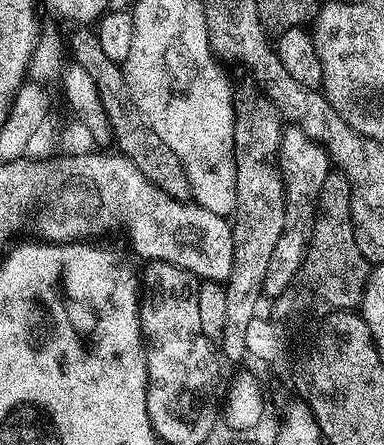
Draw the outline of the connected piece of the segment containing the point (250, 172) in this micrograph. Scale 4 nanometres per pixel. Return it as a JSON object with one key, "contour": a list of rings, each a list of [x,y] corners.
{"contour":[[[248,87],[236,94],[233,99],[235,115],[235,135],[233,136],[233,154],[235,155],[235,175],[237,176],[237,207],[233,210],[233,266],[224,282],[227,291],[227,327],[223,346],[231,356],[242,356],[245,347],[245,328],[258,312],[257,304],[263,301],[267,267],[271,267],[271,255],[287,228],[285,216],[285,183],[281,180],[281,171],[277,167],[277,148],[283,132],[283,118],[277,108],[265,98],[256,87]]]}

